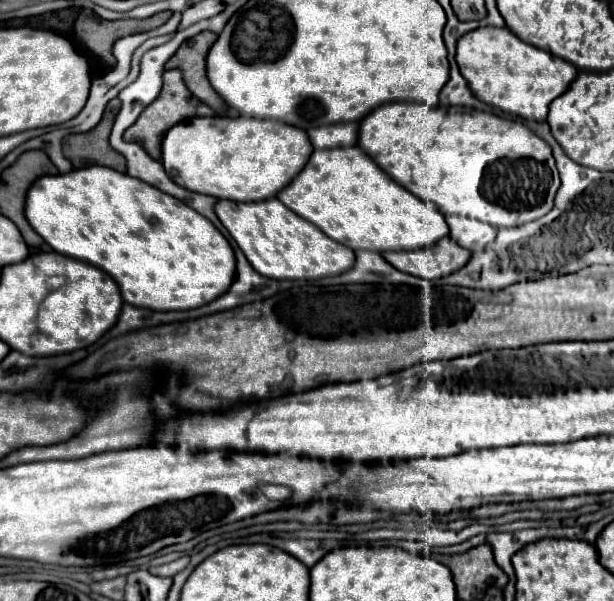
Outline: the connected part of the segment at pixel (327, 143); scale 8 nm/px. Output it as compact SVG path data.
M341 123L341 125L327 125L321 129L311 129L309 139L315 149L353 147L357 145L357 123Z

